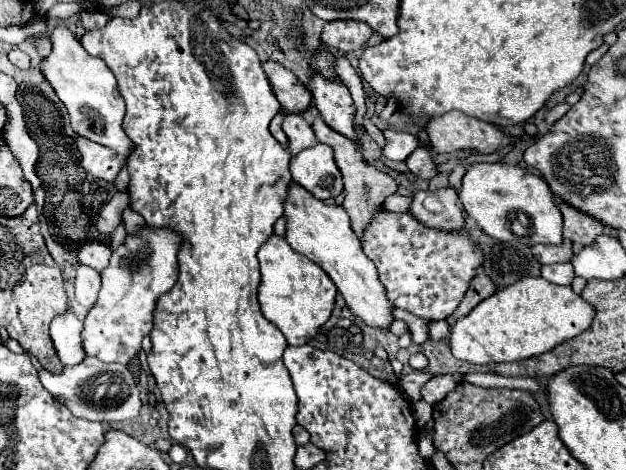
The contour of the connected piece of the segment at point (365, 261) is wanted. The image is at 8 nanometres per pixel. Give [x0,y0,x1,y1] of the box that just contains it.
[284,181,394,329]

